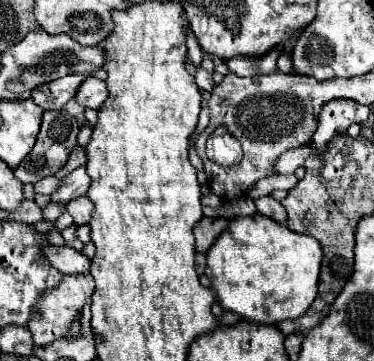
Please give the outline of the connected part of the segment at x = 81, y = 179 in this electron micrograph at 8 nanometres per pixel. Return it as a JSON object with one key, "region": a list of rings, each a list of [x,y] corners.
{"region":[[[78,167],[74,169],[64,181],[62,185],[58,187],[56,193],[52,193],[52,203],[58,203],[58,205],[66,205],[68,201],[80,197],[80,195],[86,195],[90,187],[90,177],[86,175],[86,167]]]}

